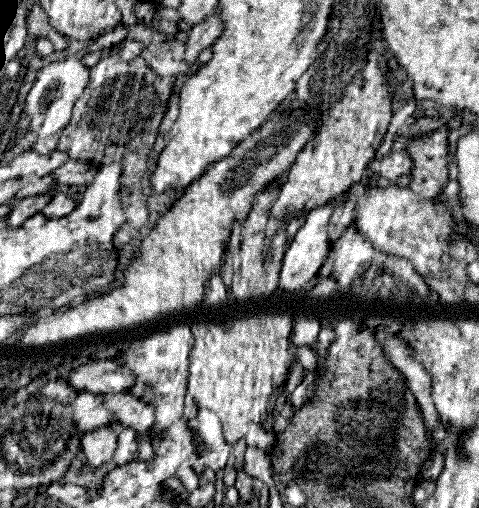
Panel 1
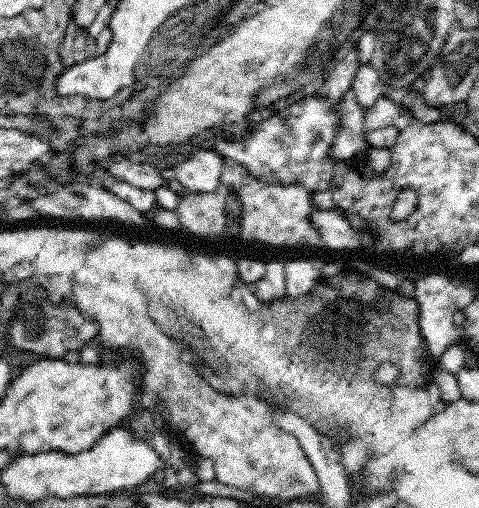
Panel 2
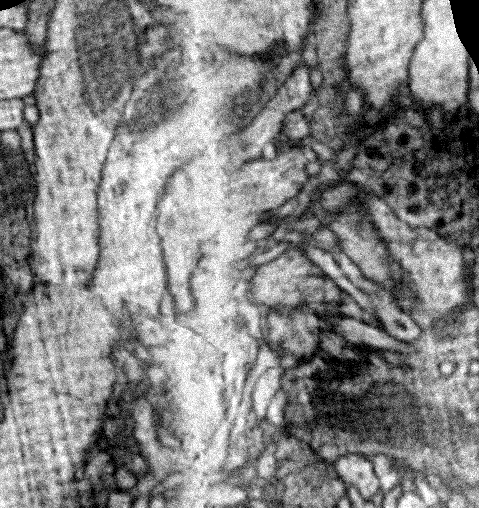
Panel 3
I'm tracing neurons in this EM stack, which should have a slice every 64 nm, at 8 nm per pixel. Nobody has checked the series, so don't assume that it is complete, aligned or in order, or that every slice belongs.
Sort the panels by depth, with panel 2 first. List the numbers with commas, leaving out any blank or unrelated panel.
2, 1, 3

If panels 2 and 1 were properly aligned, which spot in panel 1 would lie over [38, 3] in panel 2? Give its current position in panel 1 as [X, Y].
[65, 111]

